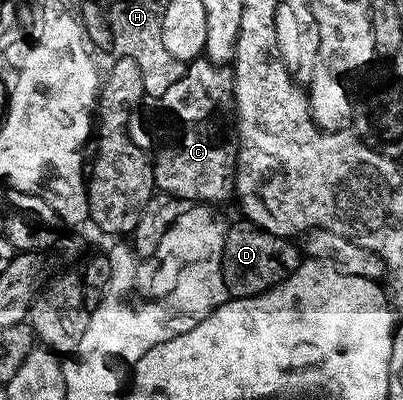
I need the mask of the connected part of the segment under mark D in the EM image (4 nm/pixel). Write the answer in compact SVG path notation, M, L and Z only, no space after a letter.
M249 221L230 223L226 228L222 250L222 272L227 292L235 299L247 299L264 293L277 283L283 283L304 261L297 242L285 235L273 235Z

